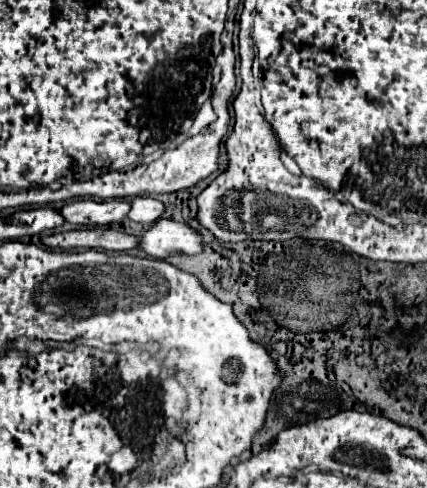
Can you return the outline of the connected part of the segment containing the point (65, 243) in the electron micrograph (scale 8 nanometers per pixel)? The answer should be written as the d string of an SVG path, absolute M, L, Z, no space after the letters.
M86 228L86 230L74 230L74 232L60 232L42 238L42 242L50 248L102 248L112 252L124 252L130 248L140 246L138 236L124 234L120 230L106 230L106 228Z

